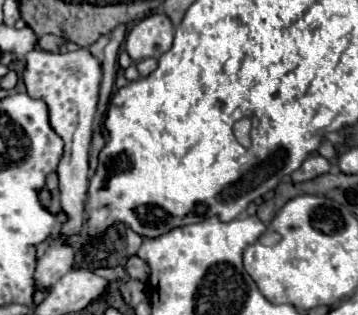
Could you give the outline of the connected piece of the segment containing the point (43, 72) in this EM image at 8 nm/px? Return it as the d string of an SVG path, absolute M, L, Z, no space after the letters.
M79 47L75 51L57 53L57 55L41 51L41 49L33 49L31 53L27 53L27 65L23 69L27 95L47 103L51 127L65 143L63 157L57 167L59 189L61 189L61 209L69 215L69 221L63 225L63 235L79 233L83 229L83 203L85 203L87 179L89 179L87 151L89 151L93 119L95 119L97 103L99 103L101 77L103 77L101 61L89 51L89 47Z

